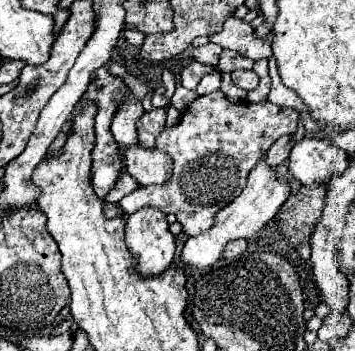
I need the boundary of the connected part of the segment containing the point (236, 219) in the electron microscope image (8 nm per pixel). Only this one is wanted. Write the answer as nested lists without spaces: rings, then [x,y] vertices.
[[[265,154],[263,160],[259,160],[255,164],[255,168],[251,170],[245,190],[231,204],[227,204],[223,210],[217,212],[215,226],[207,232],[187,240],[183,254],[181,254],[183,264],[195,266],[195,268],[211,268],[221,258],[227,242],[231,242],[235,238],[257,238],[257,236],[261,236],[261,230],[275,218],[275,214],[279,212],[281,204],[287,200],[289,194],[291,194],[289,182],[277,178],[277,168],[267,164],[267,154]]]

